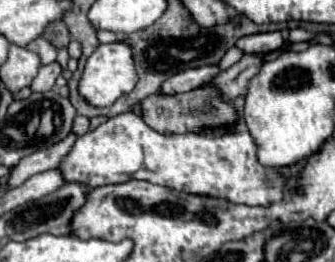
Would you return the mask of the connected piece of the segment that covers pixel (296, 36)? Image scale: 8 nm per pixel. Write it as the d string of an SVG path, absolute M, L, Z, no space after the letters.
M301 27L294 28L290 30L288 41L290 43L299 43L304 41L309 41L310 38L314 37L315 34L307 31Z

